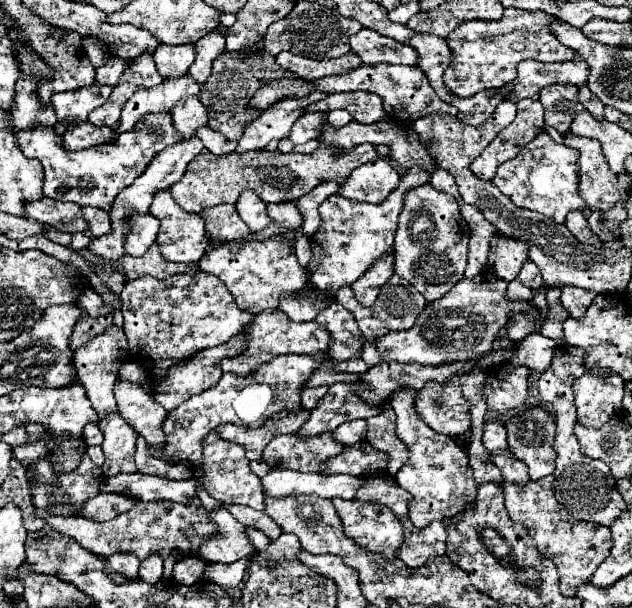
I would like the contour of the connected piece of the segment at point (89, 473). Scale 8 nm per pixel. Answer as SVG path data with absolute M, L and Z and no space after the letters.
M87 454L81 458L79 468L75 472L71 472L71 474L61 474L61 476L55 474L55 468L49 462L45 462L45 460L37 462L35 468L37 468L39 480L37 480L37 486L33 486L33 502L39 508L45 508L45 510L49 510L53 514L73 514L75 516L79 512L81 504L87 498L93 498L93 496L99 494L97 488L99 488L99 482L101 482L101 476L103 474L101 474L101 468L95 466L89 460Z

